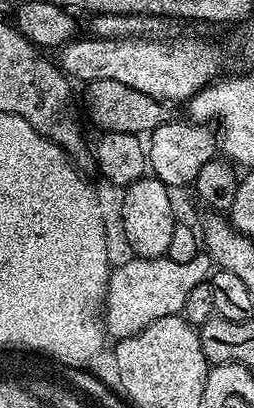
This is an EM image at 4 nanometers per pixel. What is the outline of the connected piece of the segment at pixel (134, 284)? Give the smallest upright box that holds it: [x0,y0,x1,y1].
[103,251,211,339]

